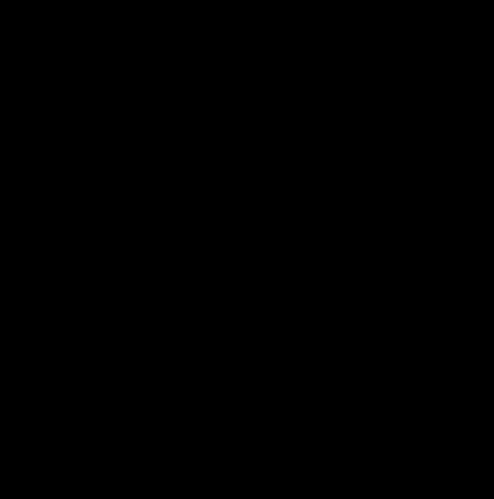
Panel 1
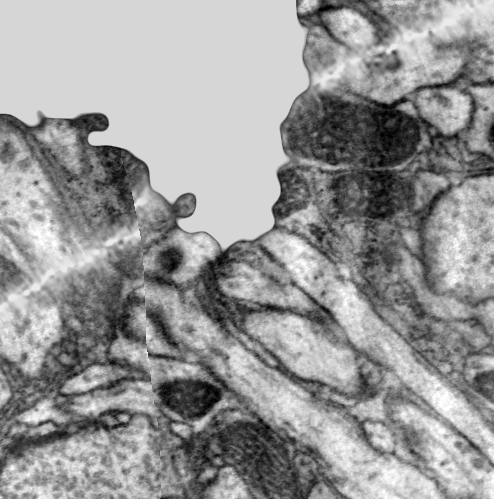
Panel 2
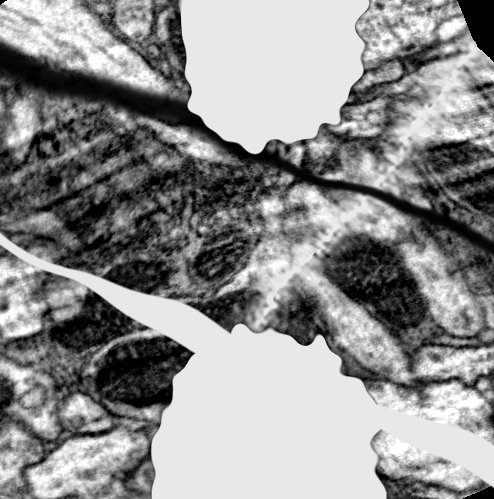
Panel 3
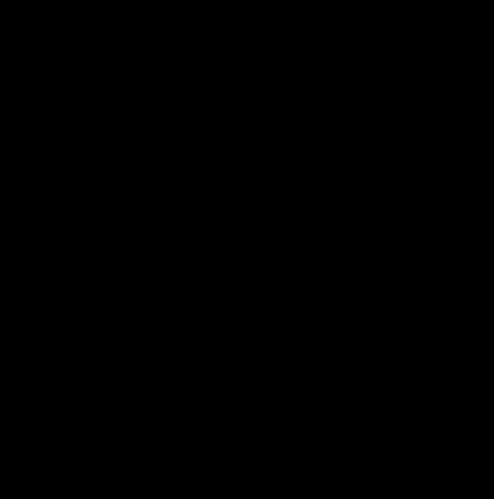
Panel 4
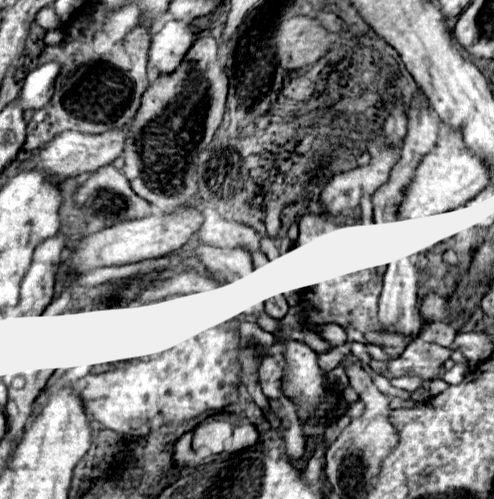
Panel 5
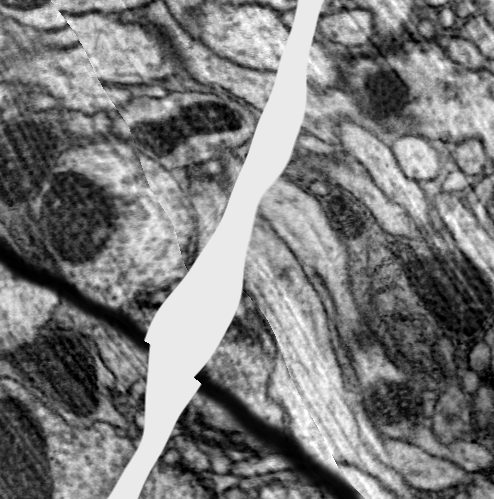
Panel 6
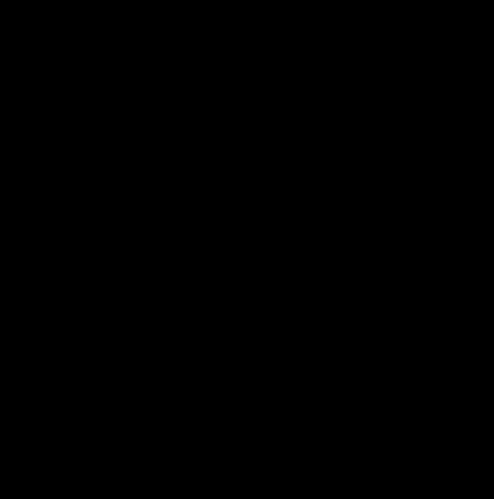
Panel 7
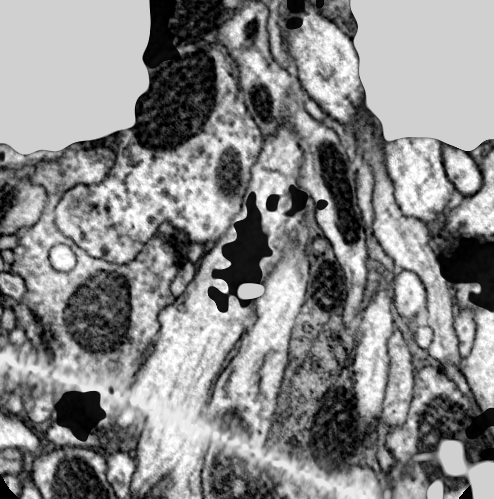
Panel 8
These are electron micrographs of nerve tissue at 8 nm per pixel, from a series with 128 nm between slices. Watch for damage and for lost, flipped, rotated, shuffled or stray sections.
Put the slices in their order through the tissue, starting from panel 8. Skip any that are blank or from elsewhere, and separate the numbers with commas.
8, 6, 5, 3, 2

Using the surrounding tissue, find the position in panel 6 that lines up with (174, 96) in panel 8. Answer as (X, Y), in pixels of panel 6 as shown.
(66, 225)

